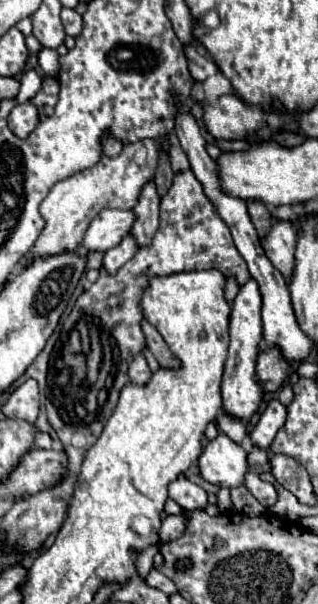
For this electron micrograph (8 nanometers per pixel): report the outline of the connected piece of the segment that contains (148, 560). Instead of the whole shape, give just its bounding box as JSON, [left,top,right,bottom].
[136,545,160,577]

